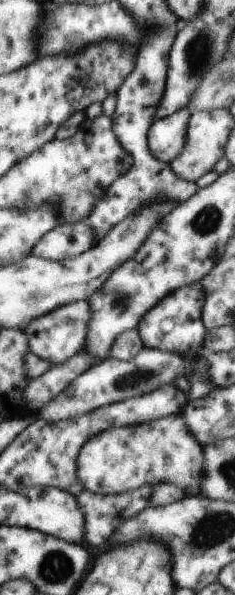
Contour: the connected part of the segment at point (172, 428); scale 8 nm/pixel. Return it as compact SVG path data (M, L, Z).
M181 413L136 427L115 427L91 437L80 450L77 476L83 488L104 495L131 492L143 484L167 482L197 494L203 478L204 450L189 434Z

